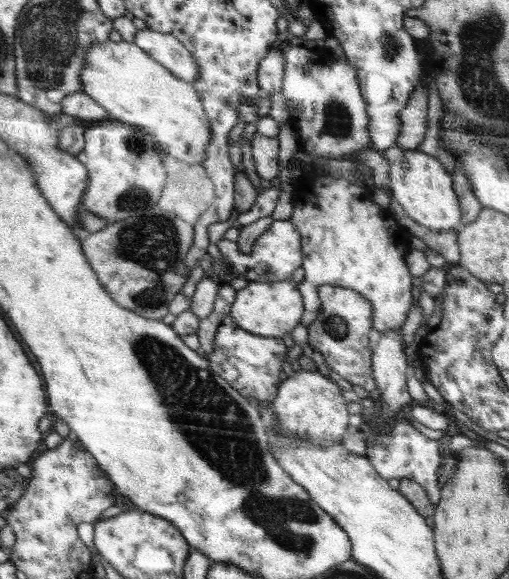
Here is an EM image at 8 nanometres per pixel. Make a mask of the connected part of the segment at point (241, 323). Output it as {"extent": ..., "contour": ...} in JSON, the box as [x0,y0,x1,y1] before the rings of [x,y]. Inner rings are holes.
{"extent":[230,280,303,338],"contour":[[[290,280],[251,282],[243,289],[236,291],[235,301],[232,303],[230,314],[233,323],[243,331],[253,332],[255,335],[282,338],[299,325],[303,315],[303,302],[297,285]]]}

